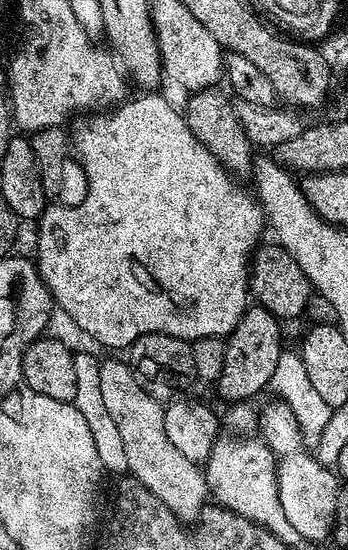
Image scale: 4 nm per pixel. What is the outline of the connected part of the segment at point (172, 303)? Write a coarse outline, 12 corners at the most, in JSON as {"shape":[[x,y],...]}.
{"shape":[[160,92],[89,115],[37,272],[109,349],[228,338],[264,208]]}

